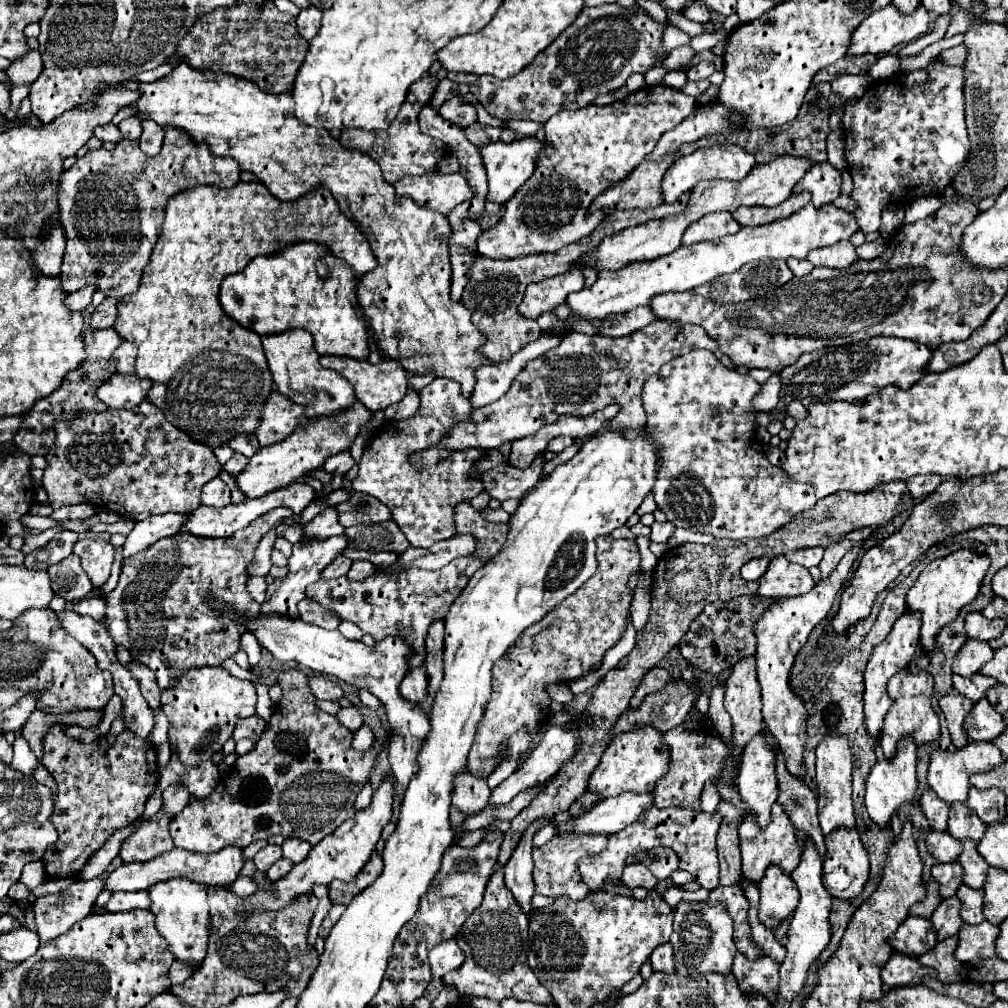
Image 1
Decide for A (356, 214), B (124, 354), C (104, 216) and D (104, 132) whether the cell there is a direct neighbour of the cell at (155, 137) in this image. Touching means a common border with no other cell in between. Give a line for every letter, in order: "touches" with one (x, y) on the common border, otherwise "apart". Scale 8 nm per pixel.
A: touches (155, 121)
B: apart
C: touches (155, 154)
D: apart

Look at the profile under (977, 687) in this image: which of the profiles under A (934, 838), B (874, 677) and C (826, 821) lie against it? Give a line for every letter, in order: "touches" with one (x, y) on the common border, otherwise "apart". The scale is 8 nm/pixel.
A: apart
B: apart
C: apart

